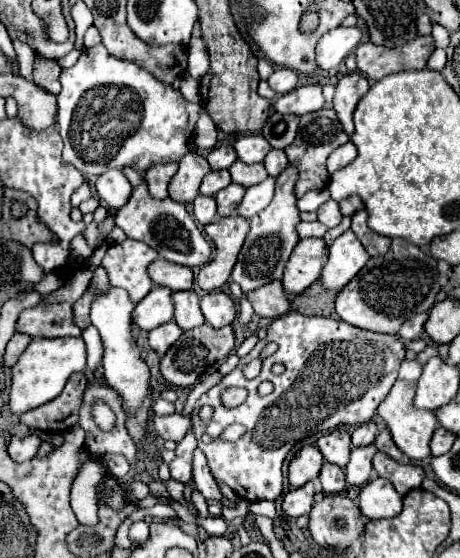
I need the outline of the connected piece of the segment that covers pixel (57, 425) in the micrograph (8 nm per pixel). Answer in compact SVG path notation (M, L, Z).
M73 373L59 397L45 403L43 407L23 413L19 417L21 423L25 423L33 429L47 431L47 433L69 431L71 425L75 425L75 421L77 421L85 385L87 385L87 377L83 373Z

